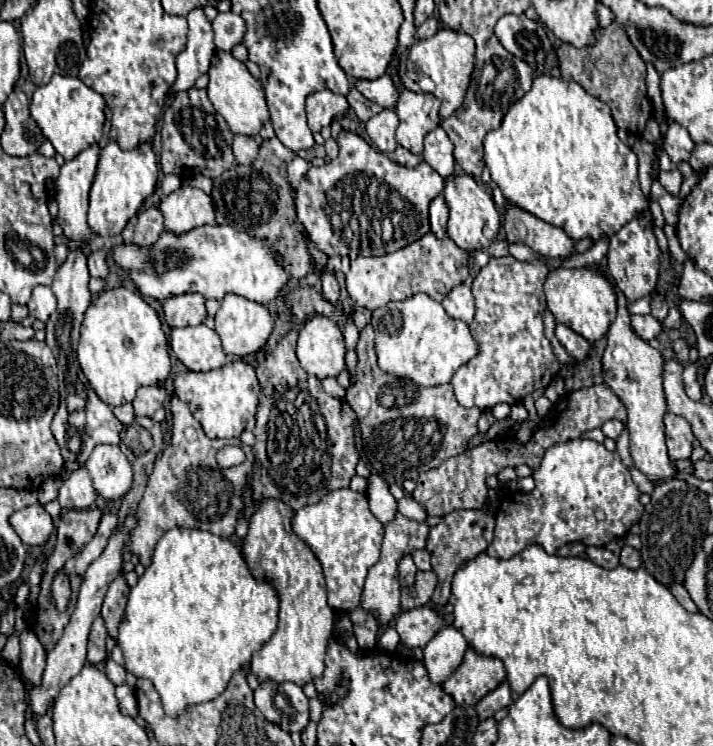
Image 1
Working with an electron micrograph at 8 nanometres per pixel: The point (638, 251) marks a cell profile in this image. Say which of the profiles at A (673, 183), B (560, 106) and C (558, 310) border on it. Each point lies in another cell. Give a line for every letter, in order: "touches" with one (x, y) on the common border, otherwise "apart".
A: apart
B: touches (624, 225)
C: touches (610, 279)

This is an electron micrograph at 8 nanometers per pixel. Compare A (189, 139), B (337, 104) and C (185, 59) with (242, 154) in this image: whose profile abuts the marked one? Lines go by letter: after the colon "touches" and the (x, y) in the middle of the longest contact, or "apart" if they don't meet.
A: touches (232, 151)
B: apart
C: apart

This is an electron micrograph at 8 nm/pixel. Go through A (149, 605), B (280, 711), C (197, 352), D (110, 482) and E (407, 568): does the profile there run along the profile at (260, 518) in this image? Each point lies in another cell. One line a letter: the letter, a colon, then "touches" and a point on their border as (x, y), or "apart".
A: touches (277, 597)
B: touches (282, 681)
C: apart
D: apart
E: apart

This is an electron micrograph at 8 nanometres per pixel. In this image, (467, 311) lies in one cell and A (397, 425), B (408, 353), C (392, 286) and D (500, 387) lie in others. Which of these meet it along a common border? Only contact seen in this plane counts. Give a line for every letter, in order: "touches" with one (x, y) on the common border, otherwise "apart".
A: apart
B: touches (453, 317)
C: touches (451, 289)
D: touches (474, 302)

